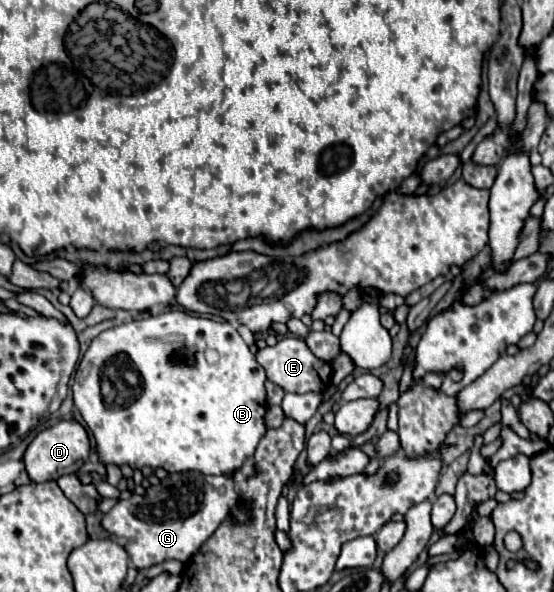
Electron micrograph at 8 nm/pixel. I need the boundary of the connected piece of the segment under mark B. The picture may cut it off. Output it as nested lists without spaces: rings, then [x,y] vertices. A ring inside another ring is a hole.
[[[168,311],[168,313],[158,315],[158,317],[148,317],[148,319],[130,321],[130,323],[112,327],[106,333],[100,333],[96,339],[92,339],[88,351],[84,353],[84,357],[82,357],[80,365],[78,365],[72,391],[74,391],[74,405],[80,411],[82,419],[86,421],[88,429],[94,435],[97,459],[102,465],[130,465],[132,469],[142,469],[142,467],[158,469],[158,467],[162,467],[168,473],[200,471],[204,475],[230,475],[230,473],[234,473],[234,471],[238,471],[238,469],[244,467],[244,463],[254,455],[260,437],[264,437],[264,433],[266,433],[266,423],[264,423],[264,415],[266,415],[266,389],[264,389],[264,383],[266,383],[266,373],[258,365],[256,357],[250,353],[248,345],[244,343],[244,339],[236,331],[236,327],[232,327],[226,321],[212,321],[212,319],[206,319],[206,317],[190,315],[186,311]],[[204,351],[212,351],[214,361],[208,359],[208,355]],[[116,355],[126,355],[128,357],[128,361],[138,371],[138,381],[136,383],[124,381],[124,389],[120,389],[120,395],[112,395],[112,399],[106,401],[104,395],[102,395],[102,369],[104,369],[106,361],[110,361]]]

